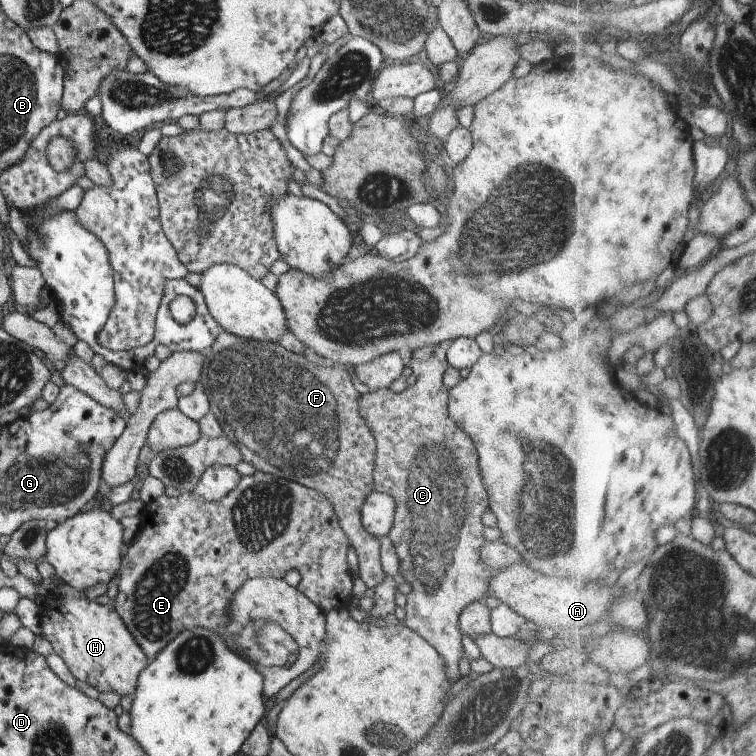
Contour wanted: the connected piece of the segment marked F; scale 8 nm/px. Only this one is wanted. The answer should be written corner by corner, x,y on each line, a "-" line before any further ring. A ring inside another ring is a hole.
223,330
204,352
204,356
198,381
203,384
210,411
218,420
224,436
237,446
242,460
251,464
255,471
298,482
327,498
340,529
355,550
359,578
366,588
375,588
379,582
383,582
385,574
380,564
379,539
365,532
360,521
361,504
372,491
375,441
372,430
359,414
359,393
353,387
347,365
316,366
304,355
285,350
279,344
245,340

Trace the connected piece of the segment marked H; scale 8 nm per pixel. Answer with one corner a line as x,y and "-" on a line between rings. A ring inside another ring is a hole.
55,582
57,588
43,599
39,610
41,636
51,644
53,653
61,657
72,676
98,692
115,692
131,696
137,676
149,664
147,656
133,640
124,622
109,606
87,600
83,591

